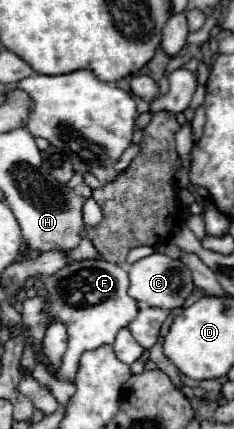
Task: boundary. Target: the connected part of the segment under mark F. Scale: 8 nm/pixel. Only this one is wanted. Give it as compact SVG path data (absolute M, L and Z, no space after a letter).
M104 259L68 263L64 269L56 271L54 275L44 277L44 291L48 293L48 299L36 295L36 297L28 297L22 303L22 323L20 323L18 329L22 333L24 343L28 343L32 347L36 359L42 361L42 363L48 363L48 359L42 353L42 341L44 341L46 329L50 327L52 321L60 321L62 325L66 325L66 329L68 329L68 349L66 349L66 353L62 357L60 367L54 371L54 377L60 379L60 381L74 381L76 373L78 373L78 367L80 367L82 353L98 349L104 343L112 343L116 339L116 333L122 327L126 327L138 313L138 303L132 301L132 297L128 297L128 293L126 293L128 291L128 273L120 265L104 261Z

